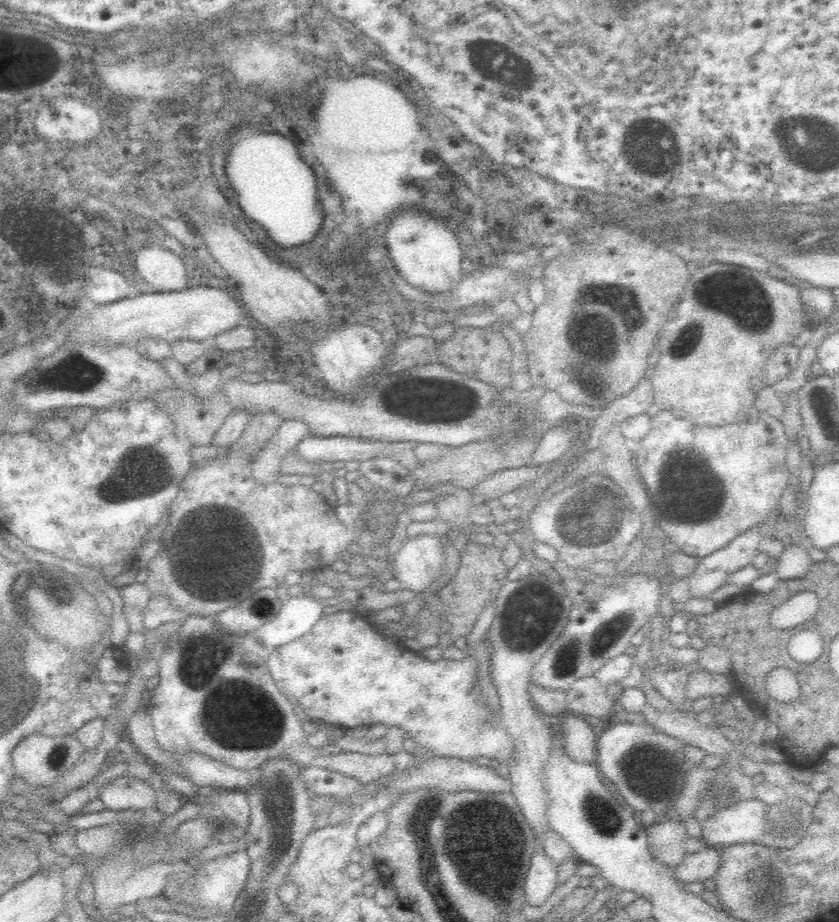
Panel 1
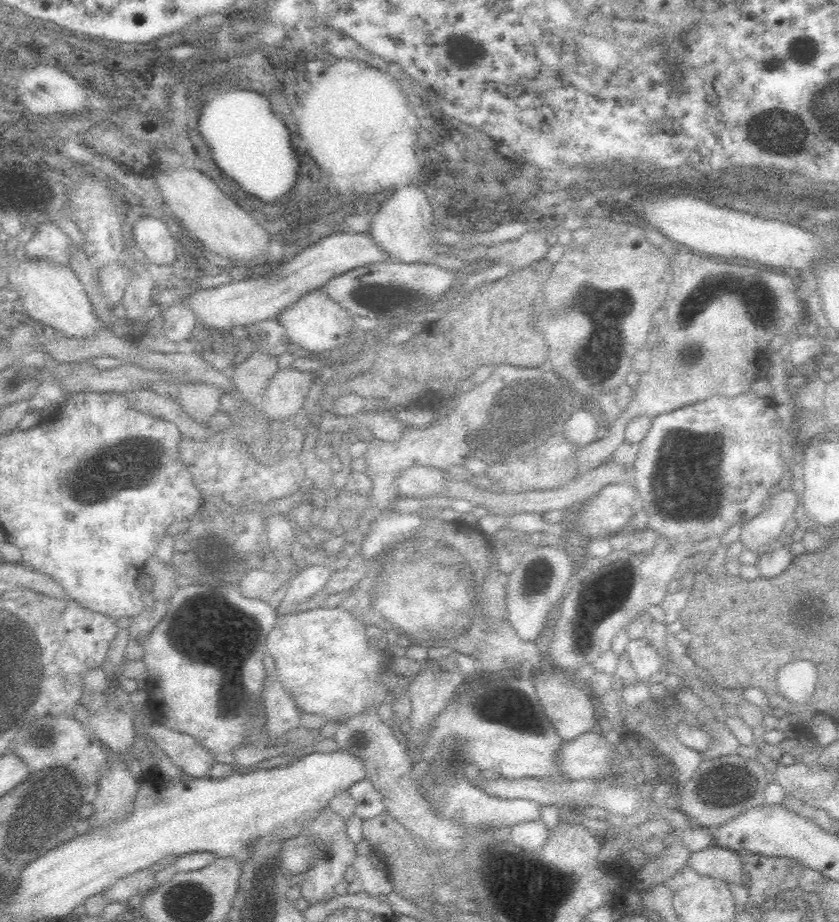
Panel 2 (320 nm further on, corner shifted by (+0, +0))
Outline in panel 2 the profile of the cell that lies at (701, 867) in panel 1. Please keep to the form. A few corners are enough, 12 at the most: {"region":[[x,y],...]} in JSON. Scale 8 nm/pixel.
{"region":[[713,844],[687,860],[698,874],[743,884],[742,863]]}

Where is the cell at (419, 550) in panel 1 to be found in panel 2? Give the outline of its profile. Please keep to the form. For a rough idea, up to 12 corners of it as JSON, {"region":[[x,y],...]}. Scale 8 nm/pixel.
{"region":[[392,512],[370,526],[362,544],[374,558],[410,538],[424,520],[418,514]]}

